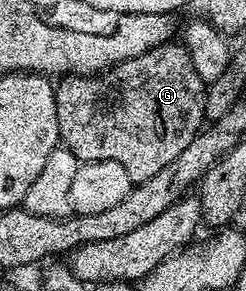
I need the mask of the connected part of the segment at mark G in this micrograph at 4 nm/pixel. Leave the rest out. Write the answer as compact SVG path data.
M176 41L151 48L151 52L143 52L131 60L123 60L100 76L70 74L62 77L55 86L60 145L71 150L78 163L115 160L115 164L123 164L123 168L127 168L127 176L134 184L142 182L171 164L171 160L175 160L175 156L179 156L179 152L183 152L183 148L187 148L202 129L205 88L206 83L201 81L199 72L195 72L195 64L191 64L187 48Z

